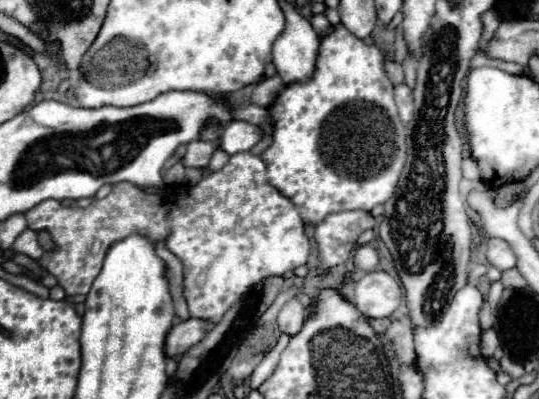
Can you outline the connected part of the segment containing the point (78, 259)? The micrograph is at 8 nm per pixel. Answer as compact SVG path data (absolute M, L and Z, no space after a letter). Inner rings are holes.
M240 152L230 156L230 160L222 170L212 174L204 172L204 178L196 186L190 188L180 186L170 196L146 194L130 182L118 182L116 186L112 186L106 198L92 200L88 208L62 206L56 200L46 200L36 208L32 208L30 212L26 212L28 228L48 230L52 242L56 244L54 250L44 252L42 258L38 258L38 264L58 280L66 296L88 294L94 278L100 274L102 260L110 244L134 232L146 234L154 242L166 240L168 250L174 256L178 256L184 266L184 292L186 292L186 304L190 316L206 320L214 326L218 324L218 320L222 320L226 308L238 302L254 284L270 276L282 276L284 272L290 272L306 264L310 254L310 242L304 236L302 218L298 216L292 202L266 182L264 174L266 174L266 164L260 160L260 156L254 156L250 152Z

